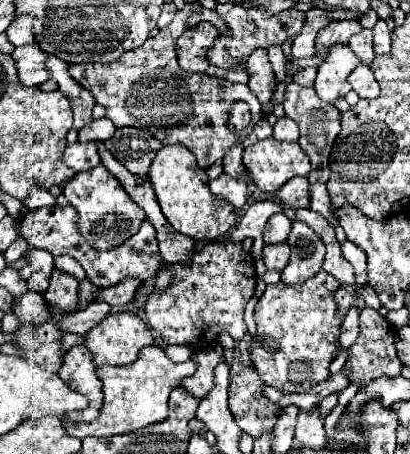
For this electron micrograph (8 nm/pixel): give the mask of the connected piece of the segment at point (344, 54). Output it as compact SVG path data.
M335 44L333 48L329 48L329 54L319 66L319 74L315 80L317 96L325 102L335 102L337 98L343 98L351 90L347 76L357 64L359 58L349 46Z

